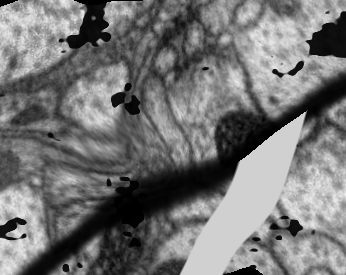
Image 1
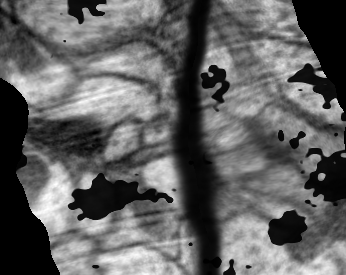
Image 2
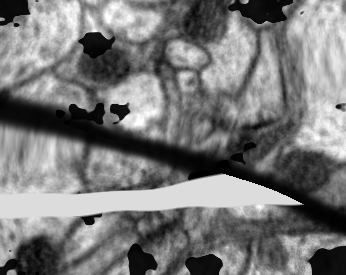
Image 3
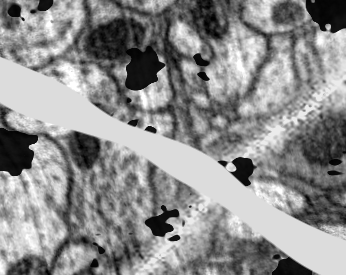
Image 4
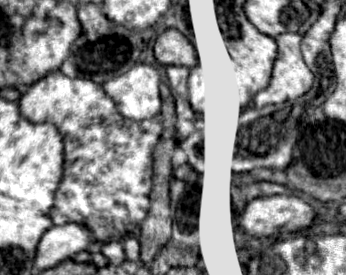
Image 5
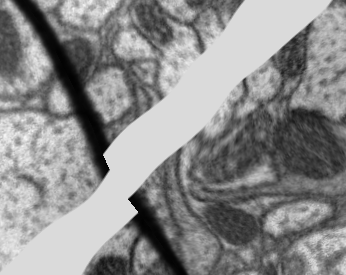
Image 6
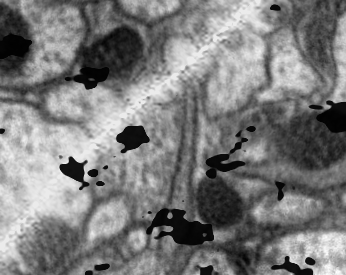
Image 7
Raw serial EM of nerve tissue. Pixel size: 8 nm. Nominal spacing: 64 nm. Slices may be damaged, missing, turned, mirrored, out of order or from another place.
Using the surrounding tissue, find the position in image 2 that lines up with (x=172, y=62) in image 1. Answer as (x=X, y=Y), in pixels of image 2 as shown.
(x=217, y=141)

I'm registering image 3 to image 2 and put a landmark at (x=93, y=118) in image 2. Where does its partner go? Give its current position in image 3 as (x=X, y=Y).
(x=219, y=32)

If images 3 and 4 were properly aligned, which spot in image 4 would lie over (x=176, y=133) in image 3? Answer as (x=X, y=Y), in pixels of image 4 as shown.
(x=187, y=120)

